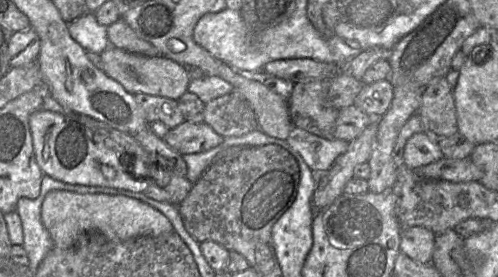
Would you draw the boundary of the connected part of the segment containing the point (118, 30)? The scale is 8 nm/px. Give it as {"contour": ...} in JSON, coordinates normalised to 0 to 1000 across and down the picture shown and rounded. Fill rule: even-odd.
{"contour":[[[245,65],[217,97],[217,137],[223,162],[267,195],[295,206],[321,199],[315,173],[279,137]]]}

